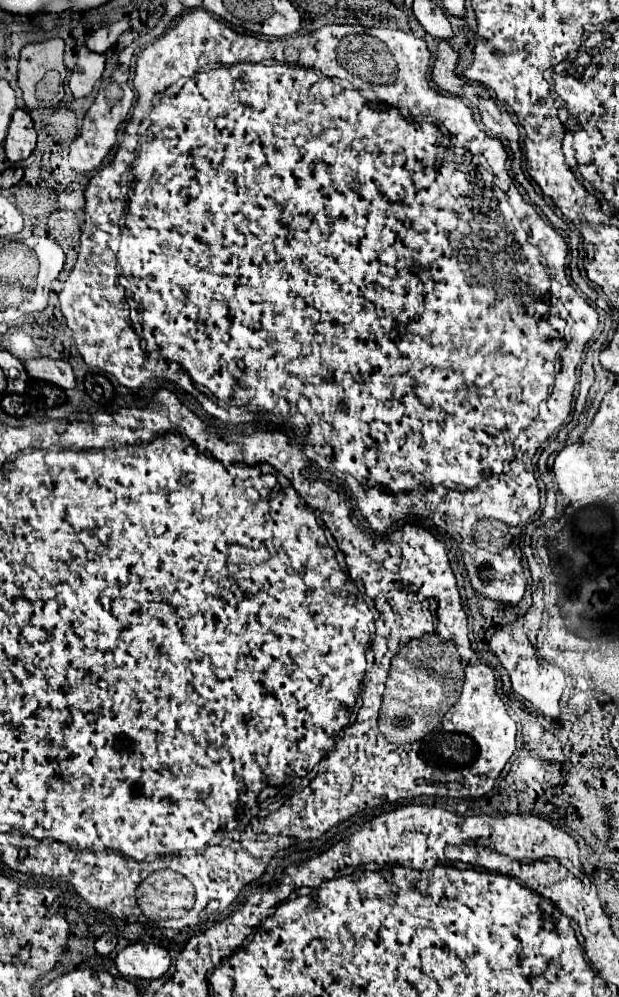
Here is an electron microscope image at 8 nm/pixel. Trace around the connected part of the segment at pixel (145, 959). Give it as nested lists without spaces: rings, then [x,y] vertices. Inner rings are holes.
[[[132,943],[116,955],[116,967],[122,977],[160,979],[170,967],[170,955],[154,943]]]

